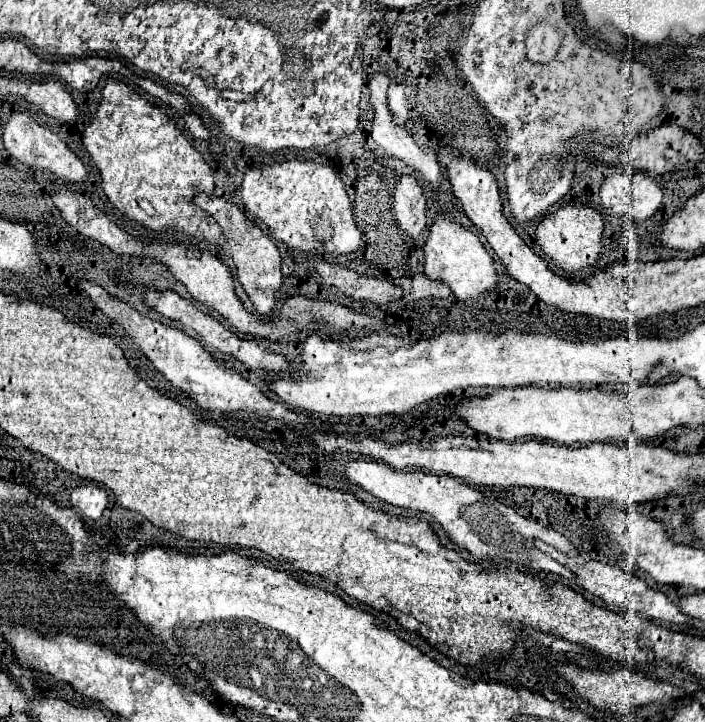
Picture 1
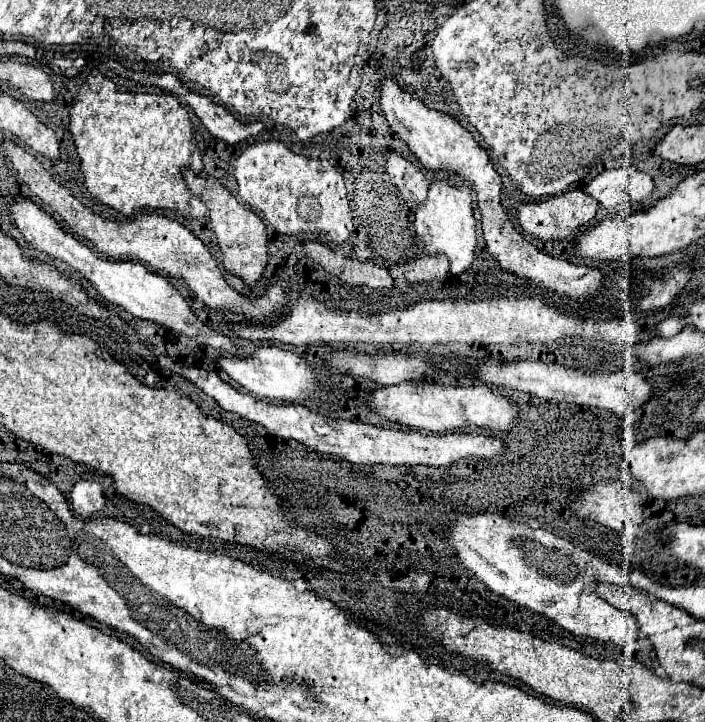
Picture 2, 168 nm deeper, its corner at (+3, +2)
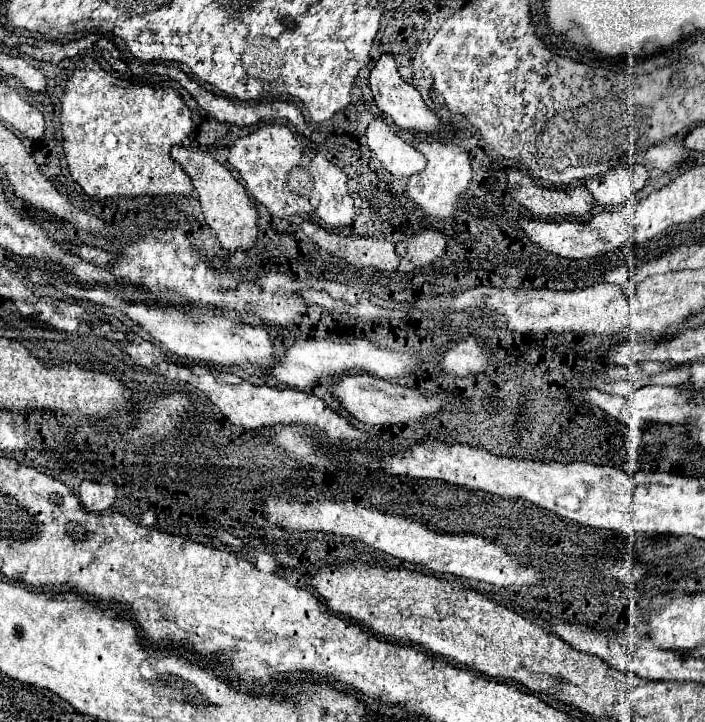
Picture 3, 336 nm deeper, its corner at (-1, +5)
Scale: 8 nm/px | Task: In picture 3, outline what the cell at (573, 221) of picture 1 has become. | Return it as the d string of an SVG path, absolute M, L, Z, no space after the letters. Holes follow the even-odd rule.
M511 169L507 175L507 191L513 193L515 201L521 203L535 217L553 217L553 215L585 215L595 205L587 187L575 187L569 191L547 189L535 185L529 175Z

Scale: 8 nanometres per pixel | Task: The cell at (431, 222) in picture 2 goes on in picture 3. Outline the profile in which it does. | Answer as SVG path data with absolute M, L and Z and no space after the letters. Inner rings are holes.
M437 135L415 141L415 149L421 151L427 157L427 167L423 169L423 173L409 177L409 185L407 185L409 195L415 199L417 205L423 207L423 211L427 215L433 215L439 221L453 217L455 211L457 211L459 199L465 195L465 191L471 183L469 153L457 141L439 139Z

